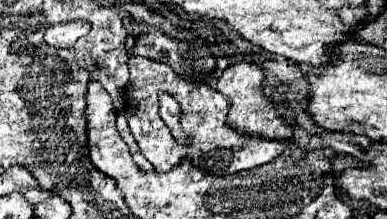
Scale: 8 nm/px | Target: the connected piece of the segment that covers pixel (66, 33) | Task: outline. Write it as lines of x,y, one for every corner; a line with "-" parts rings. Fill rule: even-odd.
81,20
65,22
65,24
53,24
53,26
47,28
47,32
45,32
45,40
47,40
47,44
67,48
67,46
73,46
77,38
87,36
87,32
89,32
89,28
87,28
87,24
83,24

